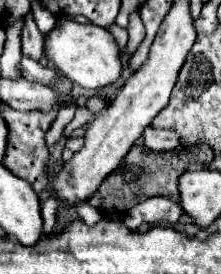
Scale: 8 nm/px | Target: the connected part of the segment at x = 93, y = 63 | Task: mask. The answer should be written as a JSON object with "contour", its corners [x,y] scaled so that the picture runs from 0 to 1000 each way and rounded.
{"contour":[[[262,66],[253,95],[199,131],[199,197],[217,234],[281,263],[308,292],[416,328],[507,307],[552,263],[525,146],[480,102],[434,88],[362,88],[317,66]]]}

